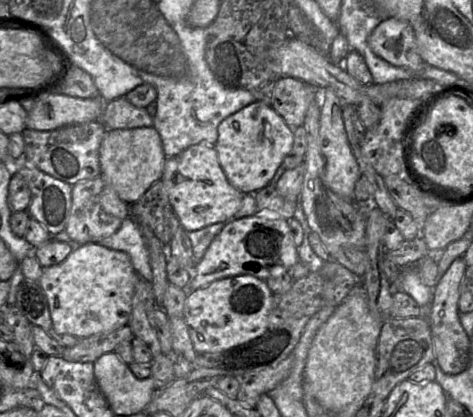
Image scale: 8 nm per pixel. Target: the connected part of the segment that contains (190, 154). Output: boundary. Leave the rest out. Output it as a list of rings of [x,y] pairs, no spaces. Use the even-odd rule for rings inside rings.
[[[207,144],[192,145],[174,157],[165,156],[160,181],[164,185],[172,210],[187,232],[230,221],[240,208],[244,195],[230,185],[214,147]]]

